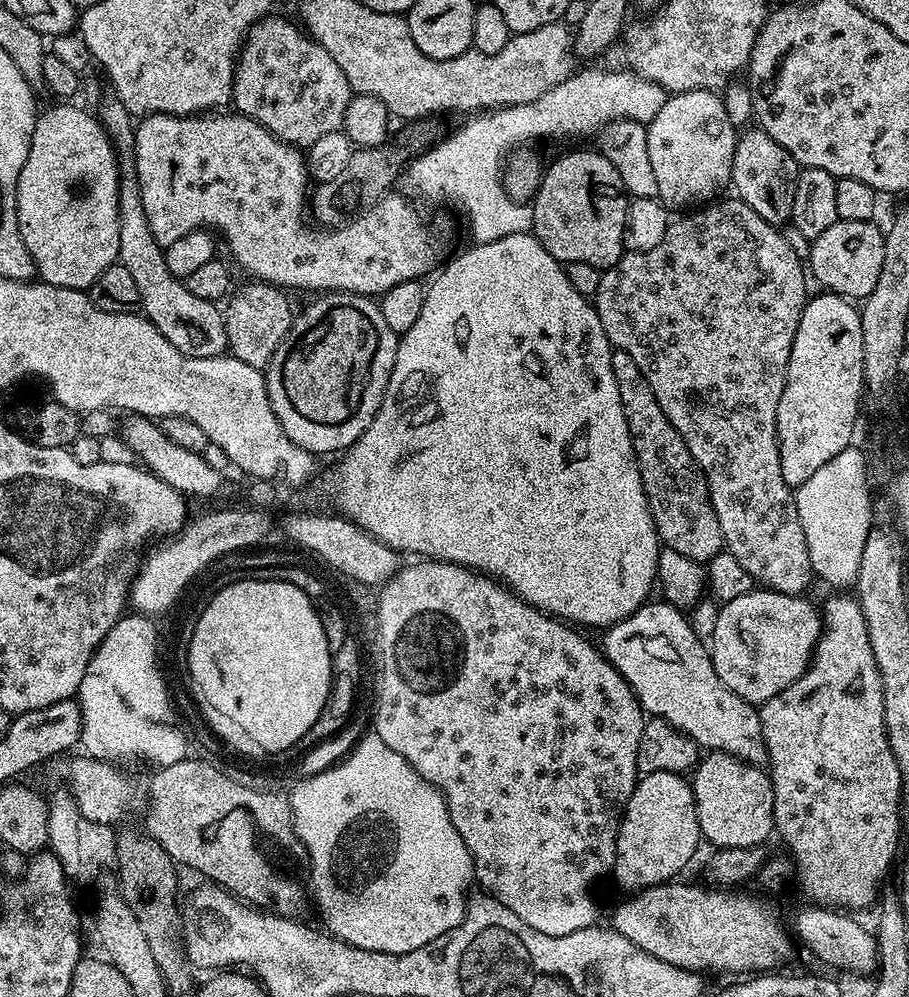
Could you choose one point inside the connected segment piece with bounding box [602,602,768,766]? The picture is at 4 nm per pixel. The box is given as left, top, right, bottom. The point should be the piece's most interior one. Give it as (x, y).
(671, 672)

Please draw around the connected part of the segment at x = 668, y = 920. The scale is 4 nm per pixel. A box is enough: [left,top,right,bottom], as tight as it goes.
[611,883,793,974]

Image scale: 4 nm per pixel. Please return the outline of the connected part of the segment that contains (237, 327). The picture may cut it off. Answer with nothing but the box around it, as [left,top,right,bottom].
[223,283,294,370]

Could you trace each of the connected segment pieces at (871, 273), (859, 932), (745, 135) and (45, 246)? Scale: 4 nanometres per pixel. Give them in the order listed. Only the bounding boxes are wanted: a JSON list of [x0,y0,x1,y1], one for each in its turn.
[[806,219,885,298],[791,906,880,974],[731,126,801,225],[16,102,120,290]]

